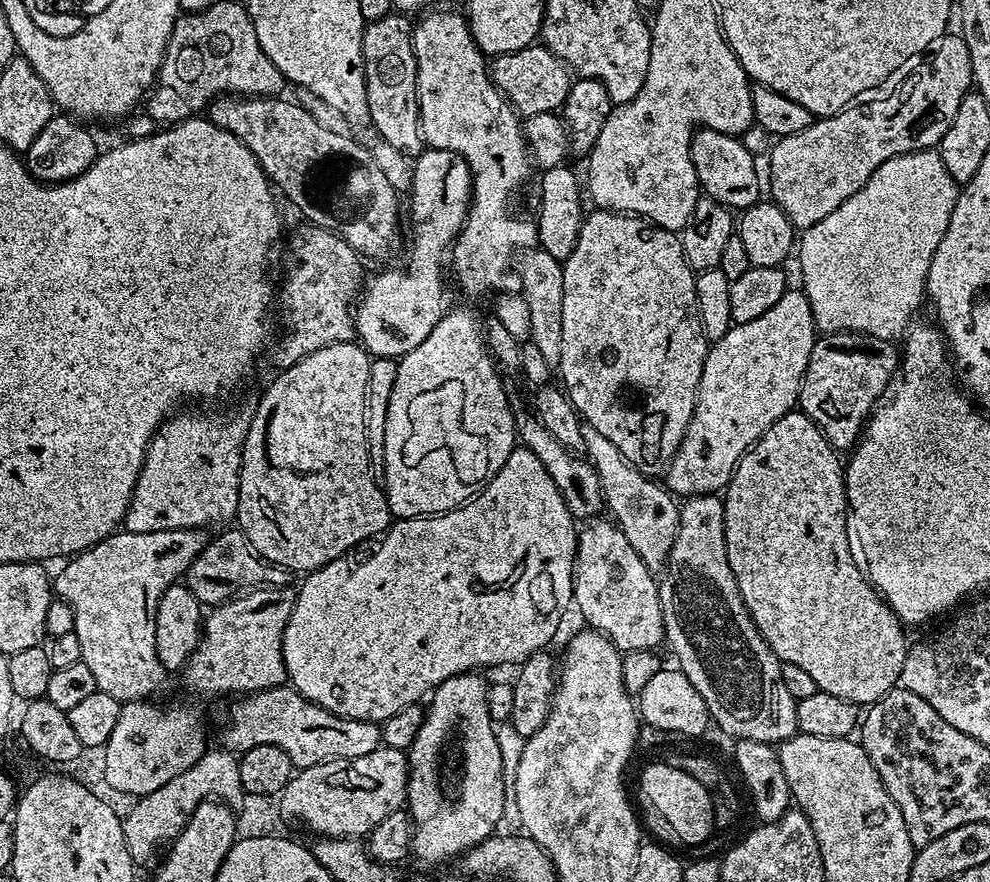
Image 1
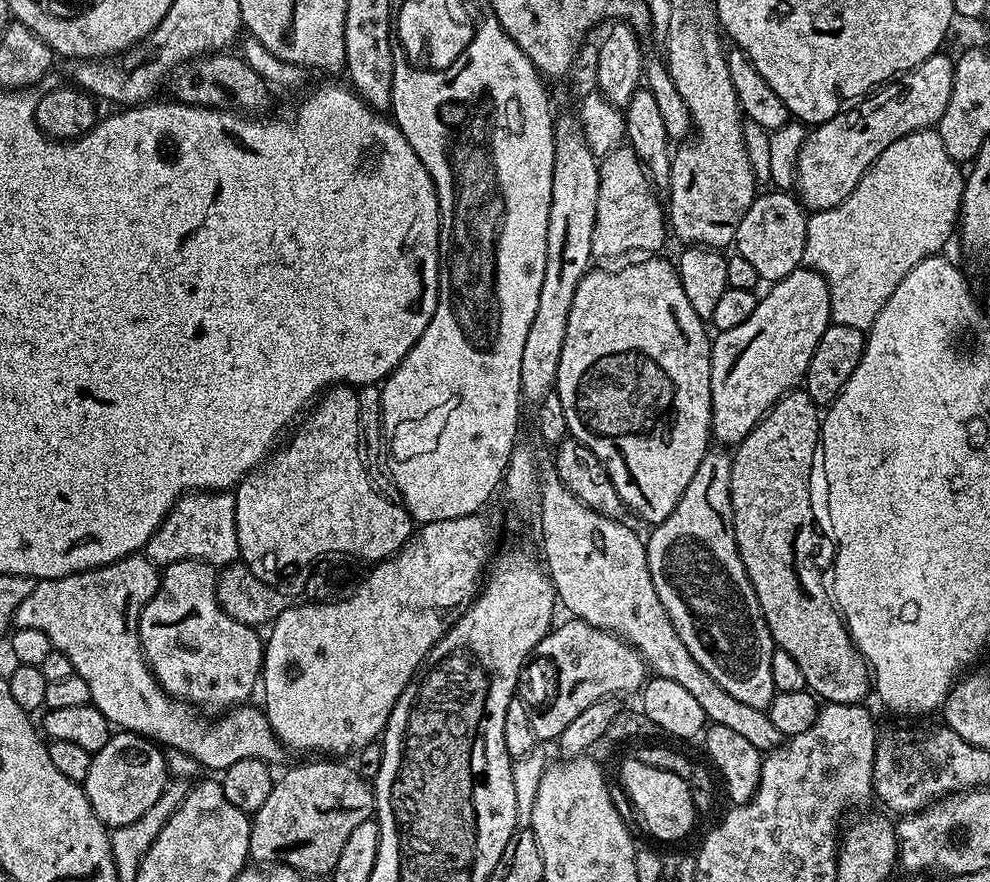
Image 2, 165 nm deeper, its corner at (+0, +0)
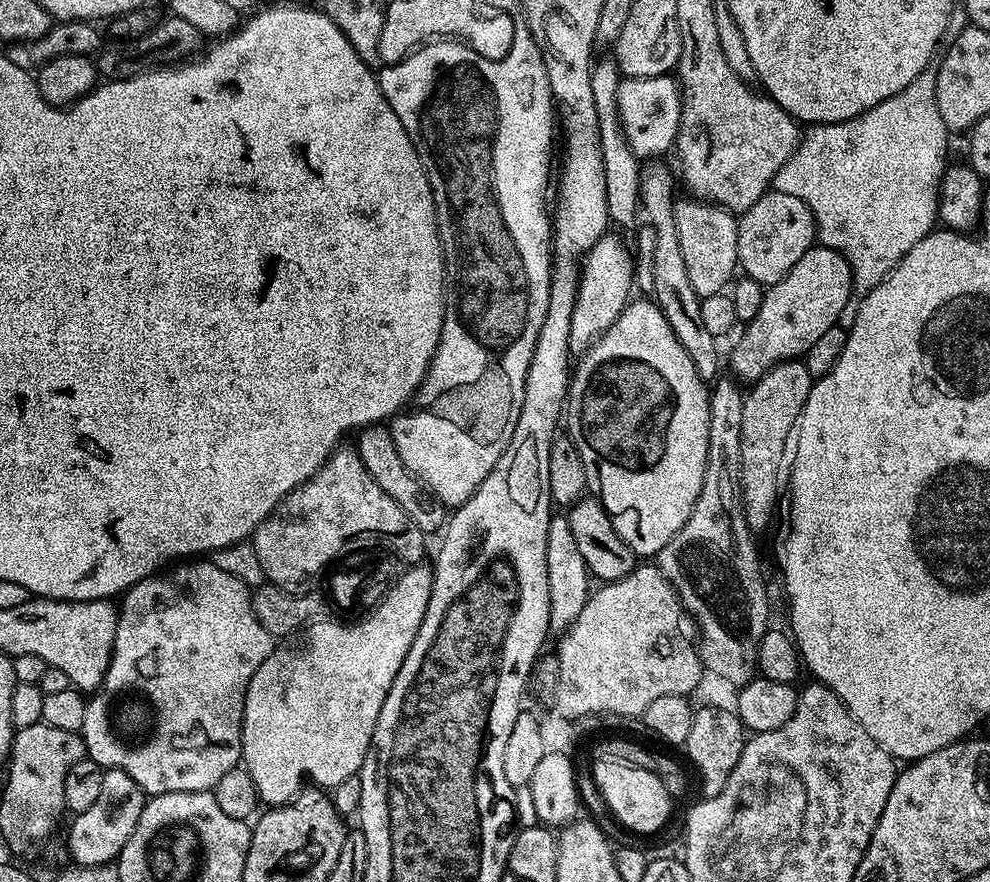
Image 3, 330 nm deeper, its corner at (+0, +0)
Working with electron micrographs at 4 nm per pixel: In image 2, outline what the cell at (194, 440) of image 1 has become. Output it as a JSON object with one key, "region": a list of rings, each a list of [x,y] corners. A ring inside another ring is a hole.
{"region":[[[192,490],[177,500],[172,511],[142,549],[157,566],[179,560],[205,560],[213,566],[237,563],[240,547],[236,533],[236,497],[228,490]]]}

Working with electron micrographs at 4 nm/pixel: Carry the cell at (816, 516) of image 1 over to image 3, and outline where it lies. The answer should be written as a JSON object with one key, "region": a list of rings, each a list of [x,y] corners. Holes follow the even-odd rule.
{"region":[[[799,359],[776,364],[755,383],[752,393],[744,396],[742,410],[742,466],[740,486],[744,517],[753,533],[760,531],[772,520],[776,512],[776,499],[780,496],[780,471],[784,468],[784,455],[789,455],[794,429],[808,401],[814,377]]]}

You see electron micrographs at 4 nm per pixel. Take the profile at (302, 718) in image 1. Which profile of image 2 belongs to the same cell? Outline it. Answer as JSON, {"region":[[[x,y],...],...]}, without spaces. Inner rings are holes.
{"region":[[[133,554],[101,568],[75,572],[57,580],[38,580],[33,583],[30,595],[22,601],[22,606],[18,606],[14,624],[16,628],[29,628],[46,634],[53,649],[70,658],[73,673],[81,676],[86,686],[90,686],[90,702],[105,716],[109,725],[134,732],[137,736],[146,736],[165,749],[177,748],[190,759],[197,760],[202,767],[213,768],[216,774],[223,773],[224,769],[234,766],[234,762],[242,762],[246,758],[269,762],[282,759],[285,745],[276,736],[263,707],[251,708],[251,703],[245,702],[217,715],[220,716],[217,720],[208,721],[196,713],[199,711],[193,705],[169,696],[156,680],[140,645],[140,615],[155,594],[160,577],[157,565],[147,556]]]}

